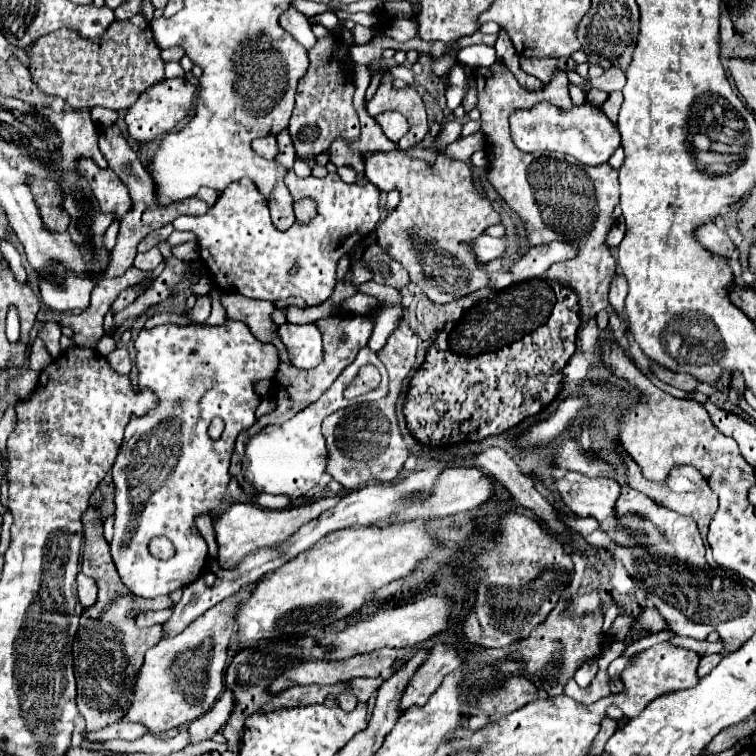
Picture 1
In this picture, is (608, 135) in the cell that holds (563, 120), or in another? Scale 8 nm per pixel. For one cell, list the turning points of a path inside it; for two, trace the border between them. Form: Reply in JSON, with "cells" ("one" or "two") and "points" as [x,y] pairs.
{"cells":"one","points":[[604,122]]}

